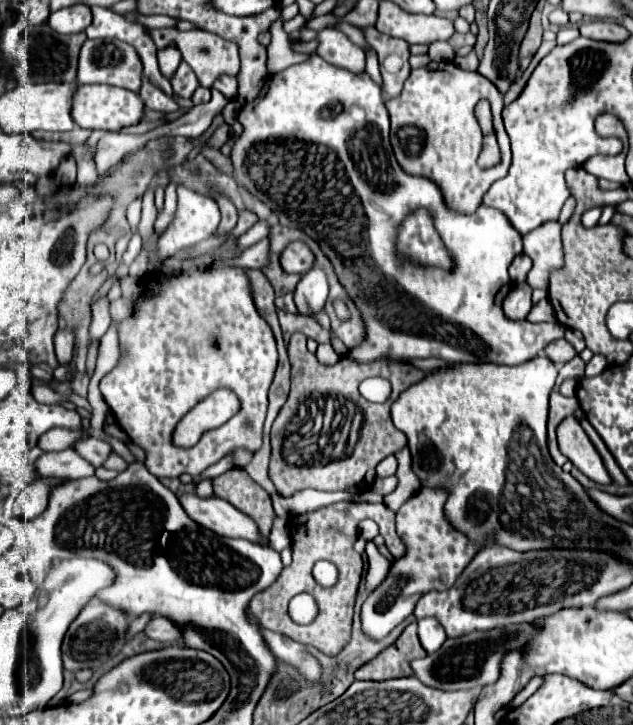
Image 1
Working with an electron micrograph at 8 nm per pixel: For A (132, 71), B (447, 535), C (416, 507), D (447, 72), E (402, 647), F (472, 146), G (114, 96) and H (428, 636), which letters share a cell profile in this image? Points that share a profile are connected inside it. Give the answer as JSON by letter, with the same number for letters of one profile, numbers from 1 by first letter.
{"A":1,"B":2,"C":2,"D":3,"E":4,"F":3,"G":5,"H":6}

